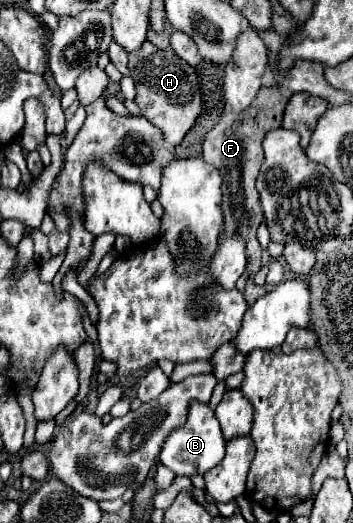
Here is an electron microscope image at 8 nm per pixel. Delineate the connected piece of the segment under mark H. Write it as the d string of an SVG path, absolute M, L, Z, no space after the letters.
M144 42L140 50L128 54L130 76L136 84L136 106L140 108L142 116L148 118L156 128L162 130L164 140L170 146L178 146L186 132L194 126L200 110L202 100L198 94L198 76L196 70L186 64L182 58L174 54L170 48L158 48L152 42Z

